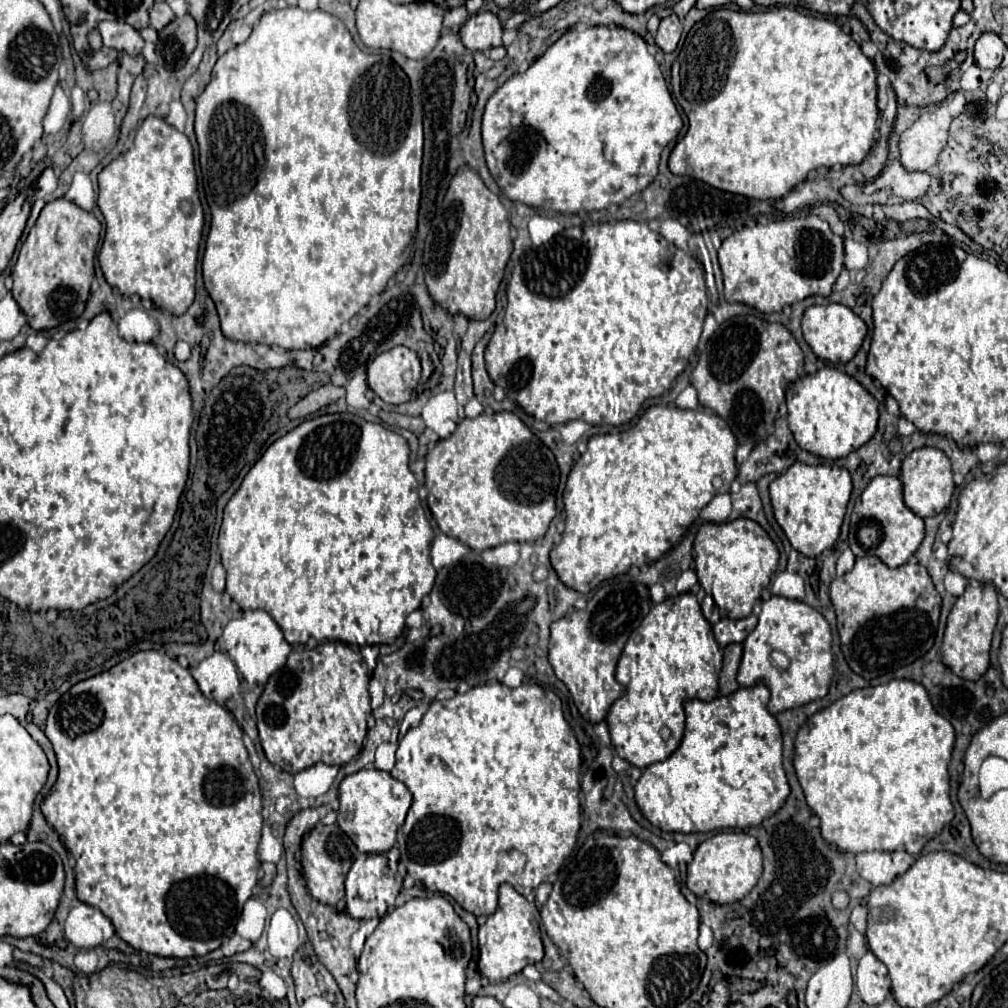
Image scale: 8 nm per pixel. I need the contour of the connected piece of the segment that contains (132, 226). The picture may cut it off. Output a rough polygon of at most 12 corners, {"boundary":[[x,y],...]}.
{"boundary":[[146,117],[98,175],[102,273],[182,315],[204,229],[188,137]]}

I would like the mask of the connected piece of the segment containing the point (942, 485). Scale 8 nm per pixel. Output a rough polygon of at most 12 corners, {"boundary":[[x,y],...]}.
{"boundary":[[936,447],[914,449],[900,481],[904,503],[922,519],[954,493],[952,467]]}

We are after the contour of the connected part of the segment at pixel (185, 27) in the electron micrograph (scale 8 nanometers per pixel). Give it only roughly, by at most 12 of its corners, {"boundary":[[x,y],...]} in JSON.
{"boundary":[[176,17],[158,31],[166,69],[184,67],[196,49],[196,23]]}

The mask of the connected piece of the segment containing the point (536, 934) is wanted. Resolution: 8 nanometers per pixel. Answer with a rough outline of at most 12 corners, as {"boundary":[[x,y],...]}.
{"boundary":[[508,883],[478,931],[478,971],[506,981],[544,957],[538,909]]}

